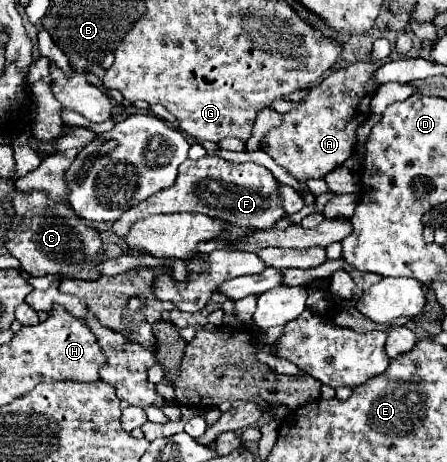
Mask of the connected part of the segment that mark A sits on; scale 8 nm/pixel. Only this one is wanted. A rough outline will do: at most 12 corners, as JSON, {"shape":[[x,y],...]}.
{"shape":[[381,63],[331,73],[261,149],[301,185],[355,151]]}

